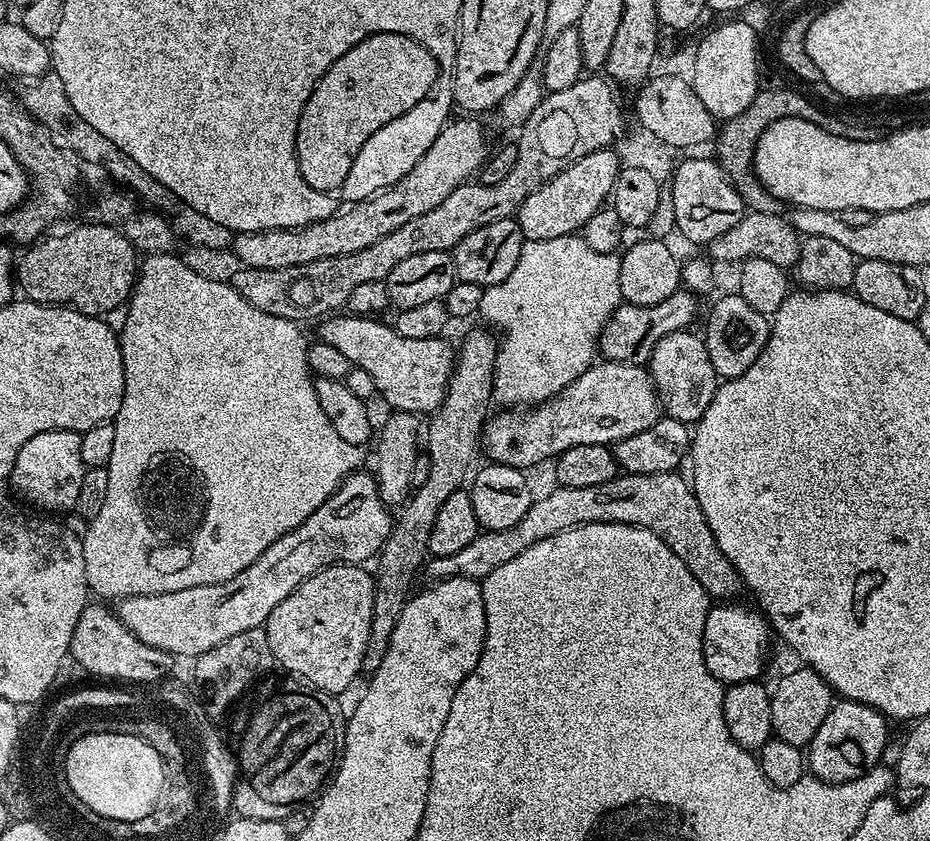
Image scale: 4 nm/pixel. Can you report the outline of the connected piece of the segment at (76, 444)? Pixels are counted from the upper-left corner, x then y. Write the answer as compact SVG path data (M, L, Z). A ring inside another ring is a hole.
M43 431L22 446L8 480L26 501L38 507L35 509L60 514L56 512L70 512L75 509L84 469L79 432Z

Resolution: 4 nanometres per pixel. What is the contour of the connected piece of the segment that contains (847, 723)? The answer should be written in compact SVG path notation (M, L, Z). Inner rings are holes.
M837 699L807 744L807 771L816 779L825 780L827 784L856 780L881 763L882 750L889 735L890 721L877 708L871 708L862 702Z

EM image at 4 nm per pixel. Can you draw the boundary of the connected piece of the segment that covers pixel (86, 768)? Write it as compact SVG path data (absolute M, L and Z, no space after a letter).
M90 733L73 739L64 770L70 790L108 820L145 818L161 803L166 788L163 759L142 737L130 734Z

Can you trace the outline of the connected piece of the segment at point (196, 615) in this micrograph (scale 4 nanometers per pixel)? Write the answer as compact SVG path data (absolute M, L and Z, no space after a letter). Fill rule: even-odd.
M357 470L346 477L340 487L332 493L332 497L322 502L322 506L318 506L318 510L314 510L314 514L310 514L306 522L282 534L282 538L278 538L278 542L274 542L267 548L253 564L246 566L242 574L234 574L234 578L226 582L190 586L186 590L177 592L125 596L117 603L120 605L115 605L116 615L124 623L126 630L133 632L142 642L146 642L146 646L154 646L173 658L201 656L206 654L206 650L226 642L226 638L234 638L234 634L242 634L242 630L254 630L267 624L274 606L278 606L278 602L282 602L282 598L289 596L299 584L306 582L306 578L335 563L363 565L368 562L364 560L370 559L371 556L373 559L388 541L394 527L394 516L391 516L393 513L379 496L375 475L371 471L364 471Z

